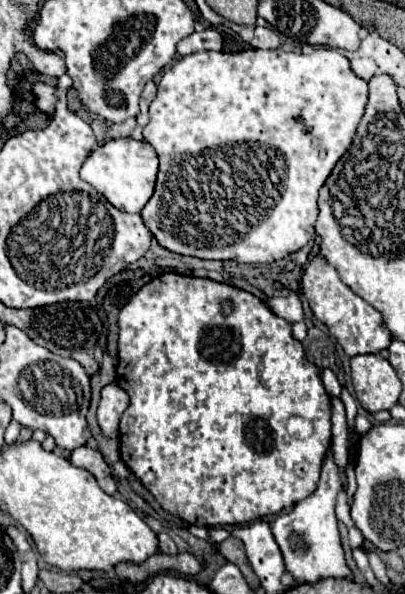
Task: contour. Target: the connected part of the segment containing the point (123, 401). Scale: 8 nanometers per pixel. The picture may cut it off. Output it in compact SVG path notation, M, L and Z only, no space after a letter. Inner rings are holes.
M110 384L102 388L102 400L98 406L98 424L106 438L118 436L120 418L128 406L130 406L130 398L120 386Z

